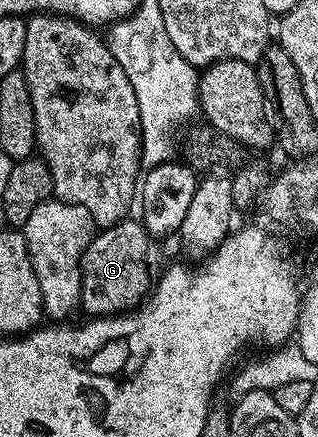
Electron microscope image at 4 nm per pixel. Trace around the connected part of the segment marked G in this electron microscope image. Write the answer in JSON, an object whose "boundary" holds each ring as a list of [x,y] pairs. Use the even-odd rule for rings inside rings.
{"boundary":[[[127,217],[121,223],[114,223],[111,227],[103,227],[95,234],[82,254],[82,302],[81,310],[94,317],[104,315],[120,315],[124,311],[132,311],[149,296],[152,290],[150,267],[146,262],[150,259],[151,236],[141,222]]]}

